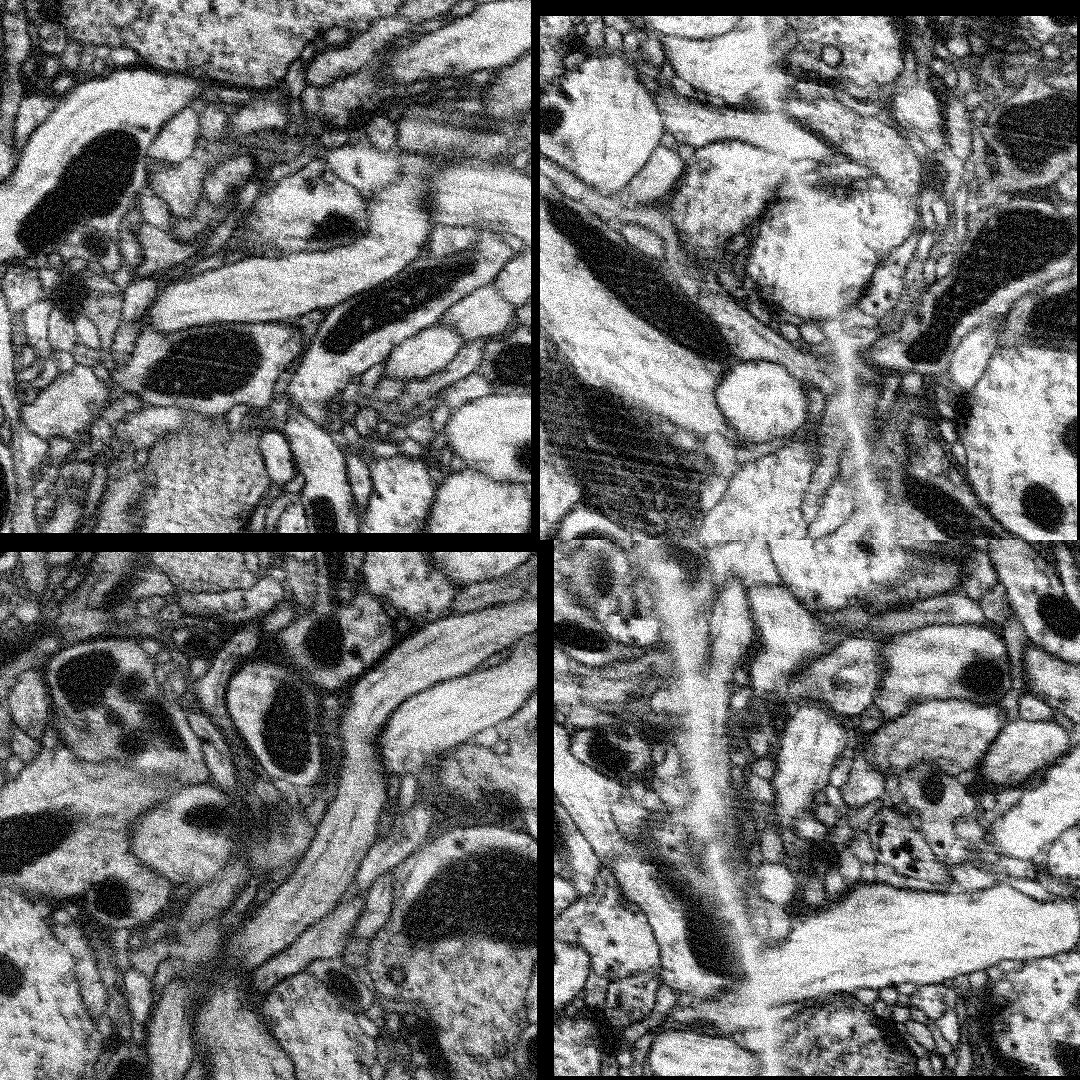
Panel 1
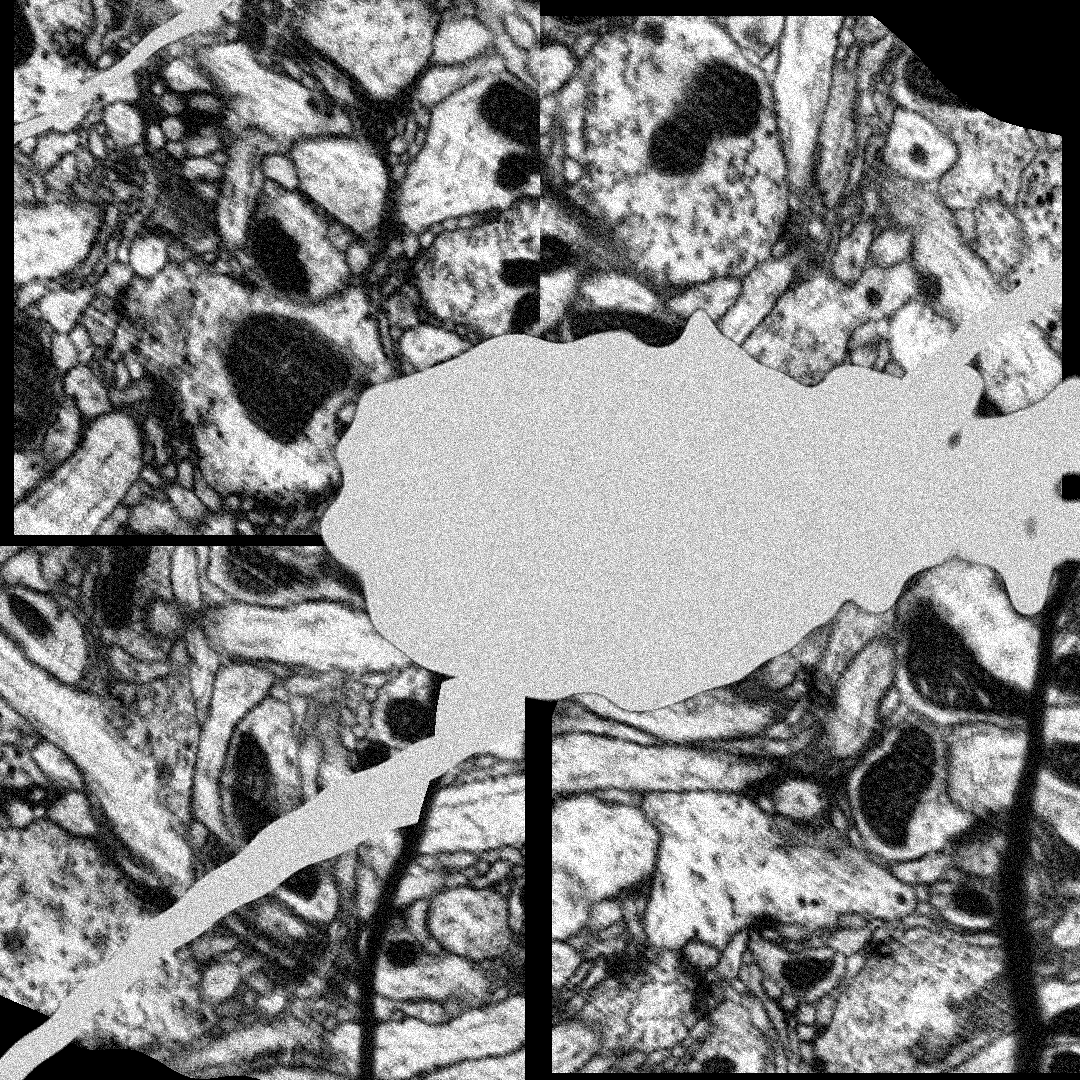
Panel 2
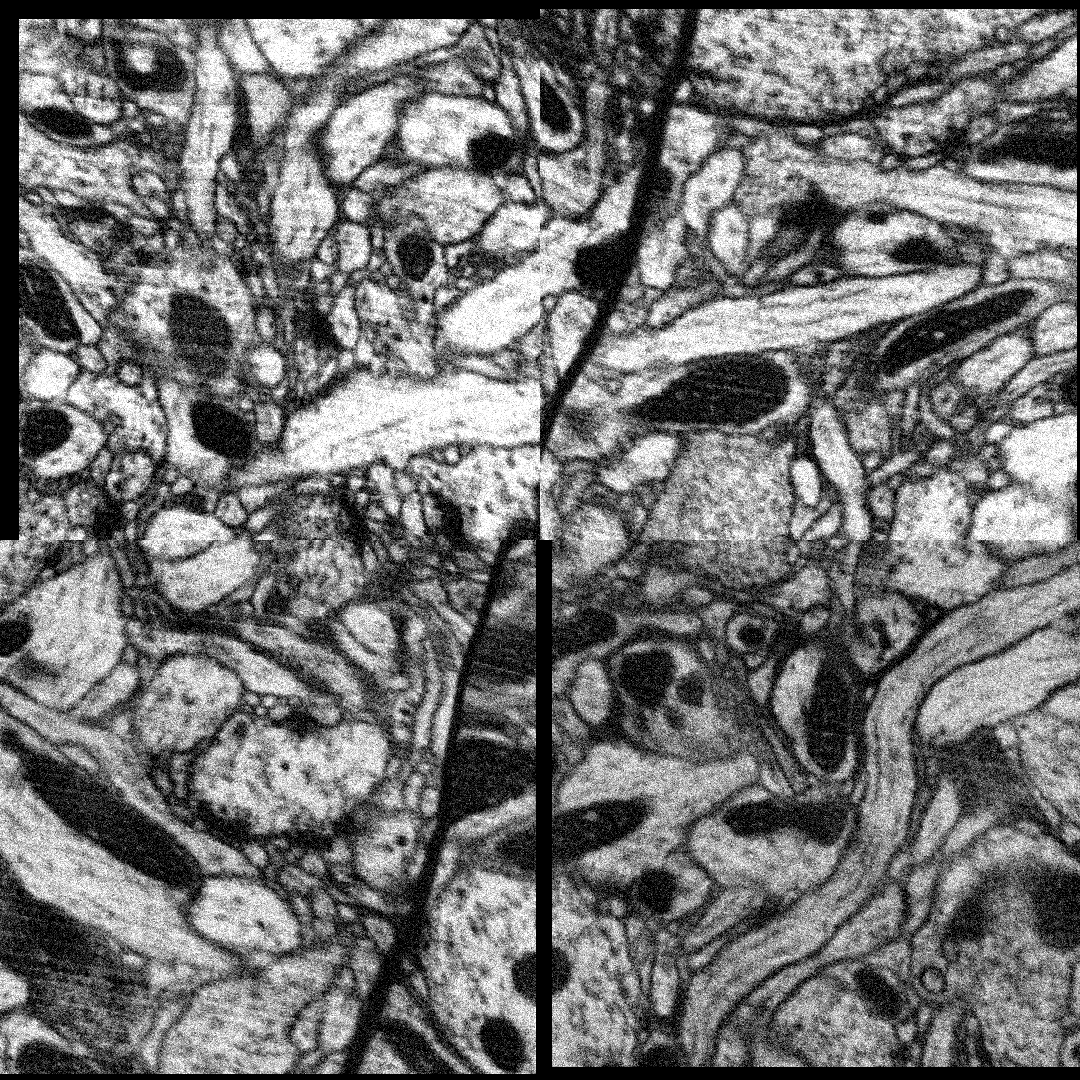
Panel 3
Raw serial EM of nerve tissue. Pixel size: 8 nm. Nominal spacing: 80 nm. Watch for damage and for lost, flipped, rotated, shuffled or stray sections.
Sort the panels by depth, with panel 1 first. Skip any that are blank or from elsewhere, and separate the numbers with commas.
1, 3, 2

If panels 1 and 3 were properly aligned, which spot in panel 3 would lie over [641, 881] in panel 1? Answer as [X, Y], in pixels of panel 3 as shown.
[145, 354]

